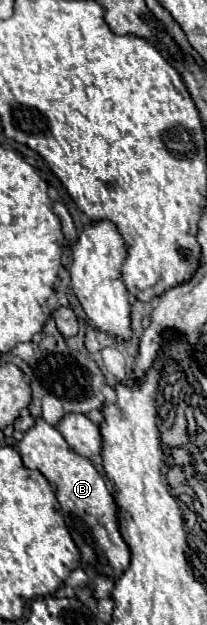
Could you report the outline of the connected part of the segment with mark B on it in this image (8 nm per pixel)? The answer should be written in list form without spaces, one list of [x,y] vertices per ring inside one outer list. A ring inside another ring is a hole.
[[[41,416],[35,418],[35,424],[23,434],[17,448],[21,452],[23,464],[31,470],[39,470],[49,480],[59,500],[71,538],[81,550],[83,568],[95,582],[95,598],[109,598],[115,582],[127,570],[131,554],[119,532],[119,506],[115,504],[113,494],[107,490],[103,476],[87,458],[79,456],[67,446],[57,426],[47,424]]]

